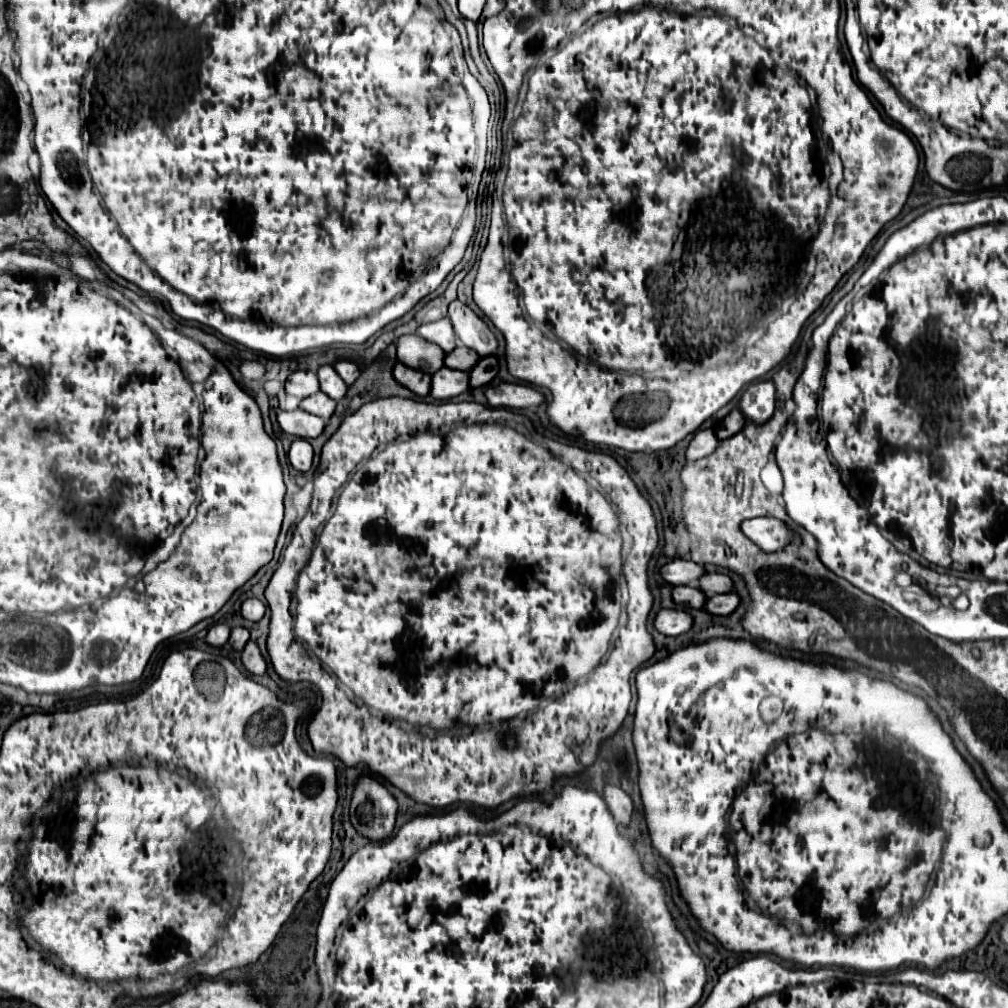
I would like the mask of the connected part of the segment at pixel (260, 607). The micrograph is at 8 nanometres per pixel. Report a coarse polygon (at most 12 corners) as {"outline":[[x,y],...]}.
{"outline":[[248,598],[242,604],[242,616],[258,622],[266,612],[258,598]]}

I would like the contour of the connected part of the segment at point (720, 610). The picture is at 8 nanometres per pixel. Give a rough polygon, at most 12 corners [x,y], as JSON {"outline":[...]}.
{"outline":[[734,592],[710,596],[704,604],[708,614],[726,616],[736,610]]}

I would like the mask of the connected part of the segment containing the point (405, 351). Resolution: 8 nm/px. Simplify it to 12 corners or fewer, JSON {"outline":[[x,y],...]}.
{"outline":[[416,334],[396,342],[398,362],[434,374],[444,352]]}

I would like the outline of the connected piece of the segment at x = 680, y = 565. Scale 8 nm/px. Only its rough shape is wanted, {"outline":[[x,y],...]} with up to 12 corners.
{"outline":[[674,558],[660,568],[672,586],[694,584],[704,568]]}

